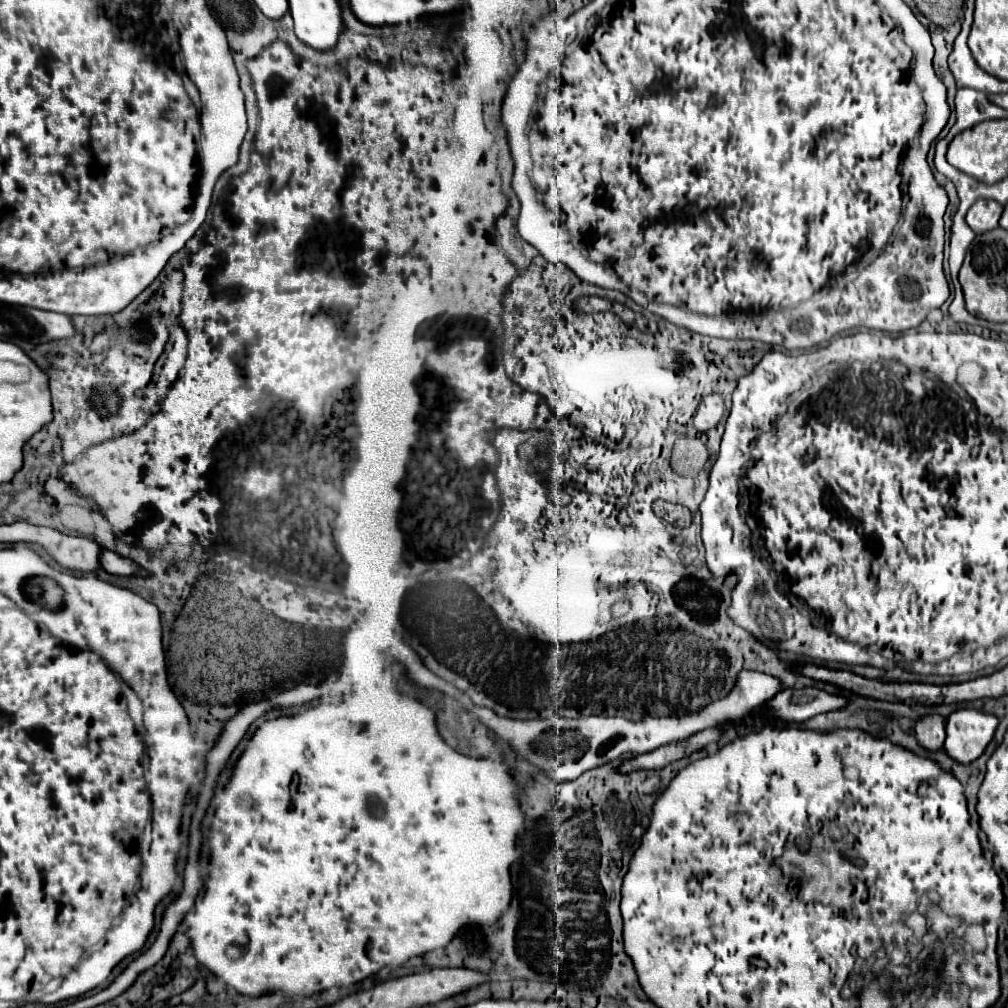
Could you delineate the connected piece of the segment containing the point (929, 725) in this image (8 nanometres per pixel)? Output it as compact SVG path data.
M925 715L915 723L915 737L925 749L941 749L945 741L945 717Z

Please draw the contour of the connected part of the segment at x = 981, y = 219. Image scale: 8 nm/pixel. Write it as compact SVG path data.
M979 199L971 205L971 209L967 211L967 225L975 231L975 233L985 233L991 231L999 225L999 217L1003 213L1003 205L999 205L997 201L991 199Z

